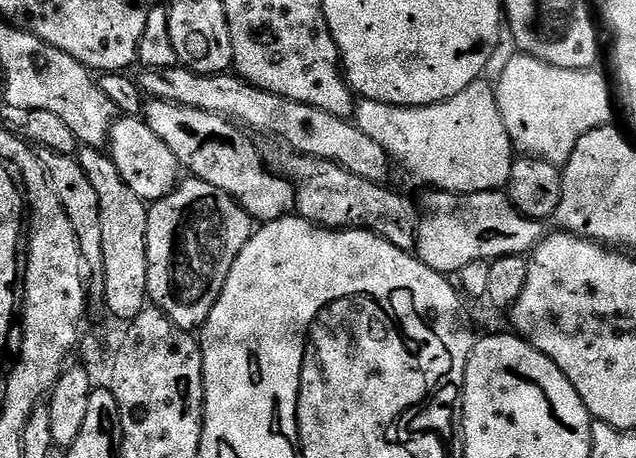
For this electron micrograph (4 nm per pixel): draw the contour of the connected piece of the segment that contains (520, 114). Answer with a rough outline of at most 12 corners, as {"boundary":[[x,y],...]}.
{"boundary":[[518,52],[494,89],[513,151],[567,165],[611,121],[594,68]]}

